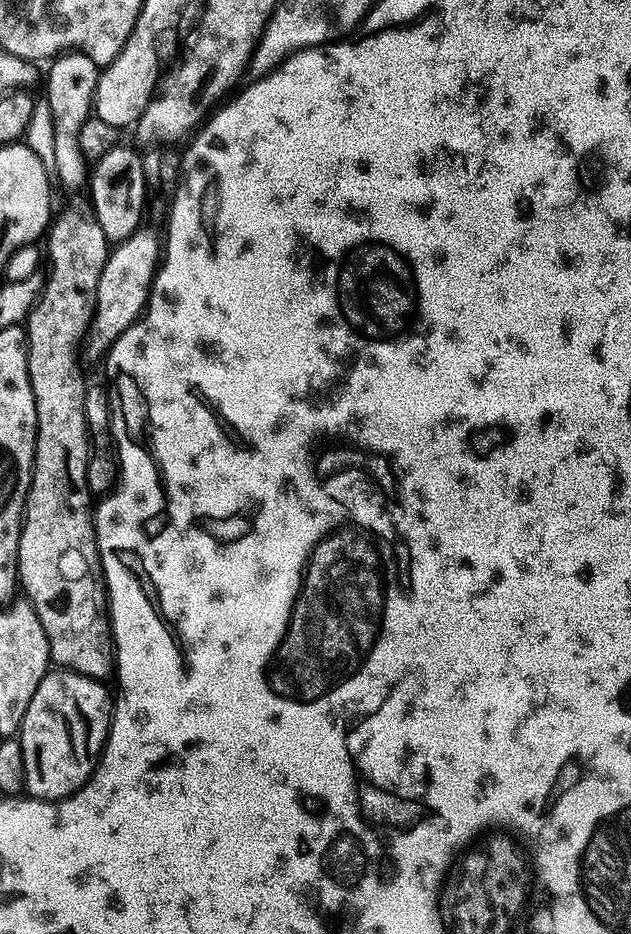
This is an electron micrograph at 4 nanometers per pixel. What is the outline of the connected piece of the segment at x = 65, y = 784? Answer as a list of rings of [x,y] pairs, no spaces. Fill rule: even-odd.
[[[49,670],[38,682],[18,733],[24,755],[24,781],[35,799],[64,800],[92,779],[114,715],[113,697],[108,697],[104,687],[99,680],[67,670]]]

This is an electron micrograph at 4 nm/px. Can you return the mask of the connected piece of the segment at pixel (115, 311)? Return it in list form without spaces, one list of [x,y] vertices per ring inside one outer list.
[[[145,230],[133,233],[129,239],[117,243],[109,251],[96,291],[96,313],[92,318],[90,344],[92,340],[94,347],[107,350],[127,328],[141,319],[159,260],[160,244]]]

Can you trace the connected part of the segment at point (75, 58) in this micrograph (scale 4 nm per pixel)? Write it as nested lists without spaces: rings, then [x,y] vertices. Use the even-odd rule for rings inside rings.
[[[66,52],[51,61],[47,65],[48,77],[44,80],[43,99],[48,101],[50,106],[50,118],[54,118],[54,166],[56,167],[54,176],[68,192],[76,192],[80,187],[87,185],[90,180],[90,161],[82,152],[82,145],[79,141],[79,134],[82,126],[86,125],[89,117],[93,115],[96,102],[96,87],[100,81],[101,65],[95,64],[90,57],[81,52]]]

